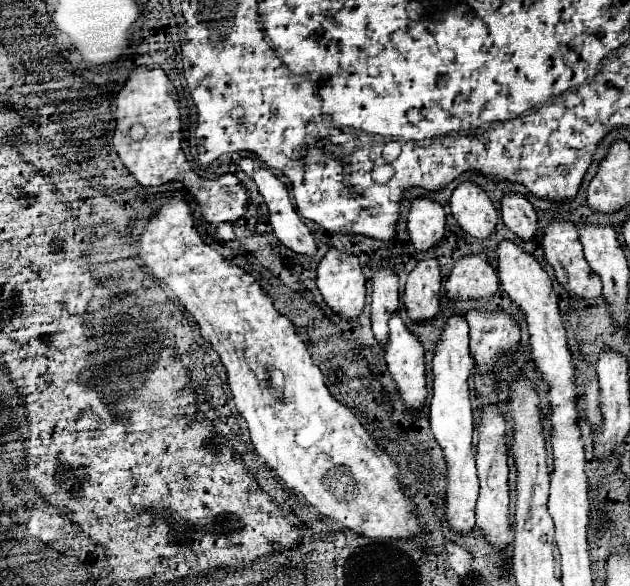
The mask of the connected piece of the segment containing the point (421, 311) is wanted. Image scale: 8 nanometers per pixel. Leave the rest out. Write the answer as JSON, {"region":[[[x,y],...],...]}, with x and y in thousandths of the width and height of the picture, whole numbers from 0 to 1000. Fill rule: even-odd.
{"region":[[[671,442],[649,466],[643,486],[643,524],[656,551],[681,551],[697,538],[700,466],[694,442]]]}

